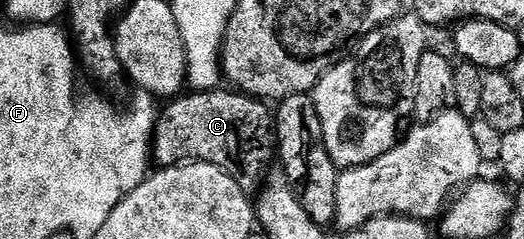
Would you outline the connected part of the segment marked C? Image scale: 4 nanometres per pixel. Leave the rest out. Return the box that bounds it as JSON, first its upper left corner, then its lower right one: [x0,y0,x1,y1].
[153,88,278,191]

